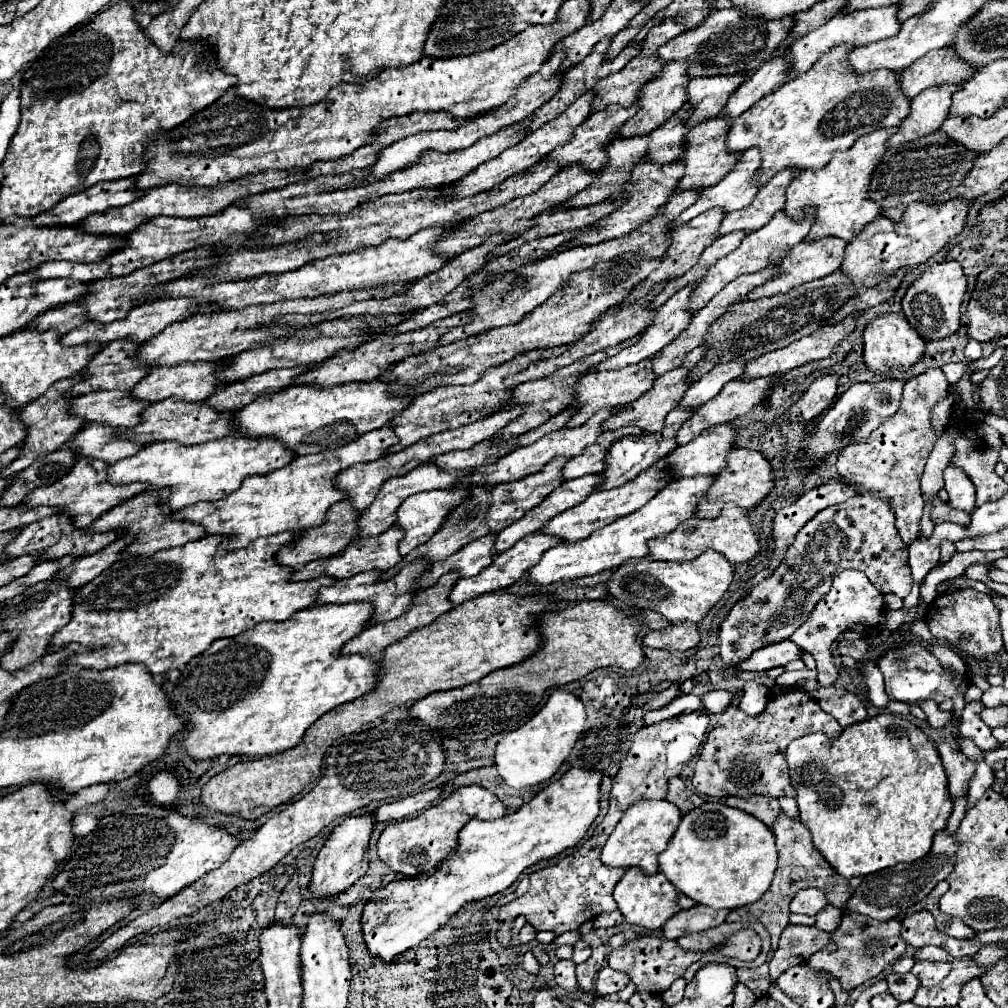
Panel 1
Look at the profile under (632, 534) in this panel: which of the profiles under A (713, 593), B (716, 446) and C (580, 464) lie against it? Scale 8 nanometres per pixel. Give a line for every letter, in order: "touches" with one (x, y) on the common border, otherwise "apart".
A: touches (629, 559)
B: touches (692, 476)
C: apart

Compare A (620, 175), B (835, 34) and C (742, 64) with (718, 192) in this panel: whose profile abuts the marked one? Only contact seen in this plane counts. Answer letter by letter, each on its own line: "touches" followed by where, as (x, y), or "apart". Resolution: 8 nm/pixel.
A: apart
B: apart
C: apart

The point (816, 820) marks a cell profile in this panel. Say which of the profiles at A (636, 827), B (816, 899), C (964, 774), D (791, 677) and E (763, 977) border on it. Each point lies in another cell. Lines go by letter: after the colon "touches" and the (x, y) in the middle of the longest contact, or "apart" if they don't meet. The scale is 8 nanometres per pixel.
A: apart
B: apart
C: touches (945, 771)
D: apart
E: touches (823, 855)

